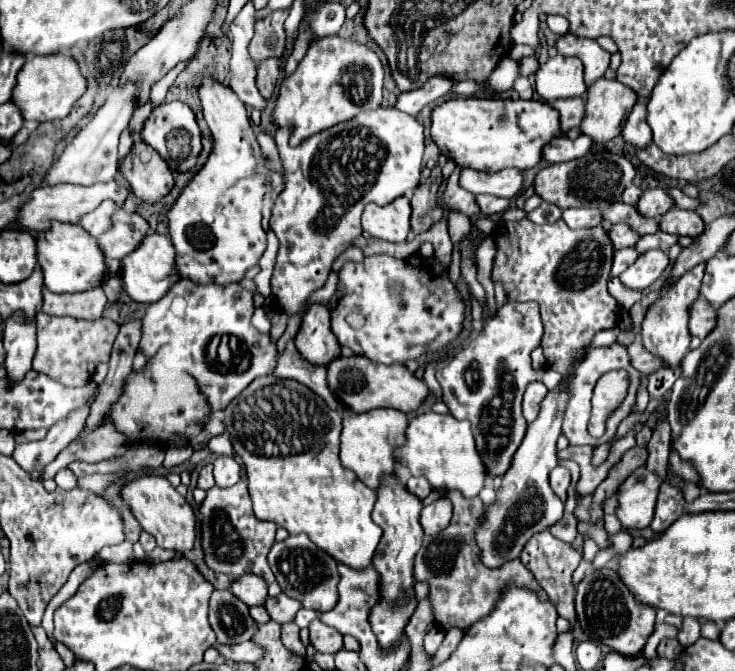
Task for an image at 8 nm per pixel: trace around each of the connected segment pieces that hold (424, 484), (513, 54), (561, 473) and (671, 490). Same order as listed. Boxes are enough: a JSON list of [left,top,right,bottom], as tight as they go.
[[405,477,431,499],[509,45,536,61],[551,465,571,503],[651,481,685,533]]

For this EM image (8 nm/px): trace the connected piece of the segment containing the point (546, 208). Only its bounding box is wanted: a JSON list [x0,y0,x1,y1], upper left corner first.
[527,203,561,223]

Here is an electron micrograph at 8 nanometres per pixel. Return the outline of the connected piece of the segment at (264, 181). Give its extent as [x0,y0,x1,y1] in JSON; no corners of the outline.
[169,77,271,283]

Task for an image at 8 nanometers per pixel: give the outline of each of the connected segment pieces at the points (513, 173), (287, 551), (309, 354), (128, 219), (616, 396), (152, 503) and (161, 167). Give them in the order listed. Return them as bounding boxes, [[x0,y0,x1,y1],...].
[[459,167,523,199],[269,535,337,613],[295,305,341,367],[97,211,151,259],[588,369,629,437],[119,475,195,553],[121,141,175,203]]

